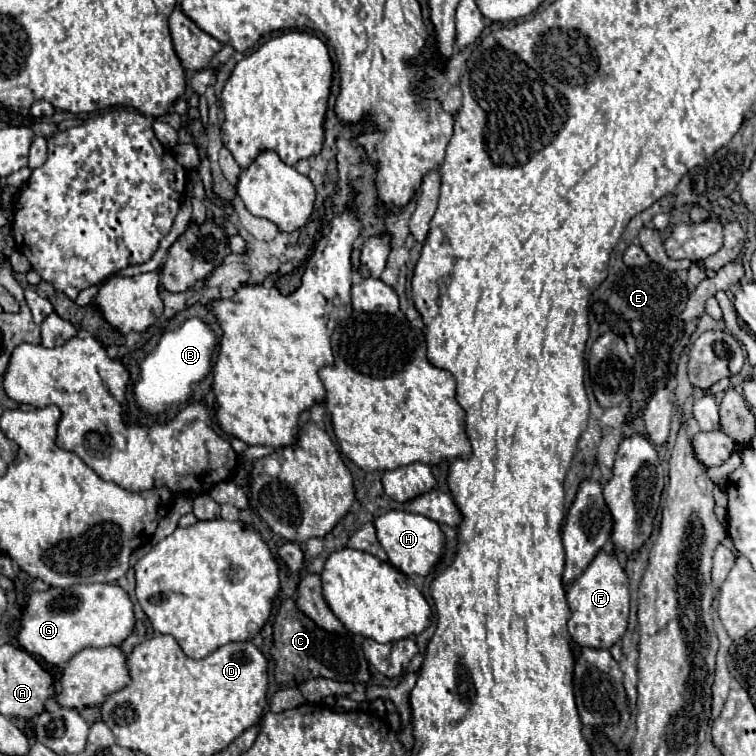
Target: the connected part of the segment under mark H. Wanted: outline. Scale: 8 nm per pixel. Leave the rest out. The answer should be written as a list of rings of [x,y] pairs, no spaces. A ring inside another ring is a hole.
[[[391,510],[375,520],[375,528],[377,528],[377,538],[379,538],[381,546],[389,556],[389,562],[407,576],[411,576],[411,574],[427,576],[445,554],[445,534],[441,532],[437,522],[433,522],[421,514]]]

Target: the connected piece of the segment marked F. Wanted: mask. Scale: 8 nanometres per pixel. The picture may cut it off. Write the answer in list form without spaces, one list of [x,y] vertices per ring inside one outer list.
[[[599,552],[589,568],[567,586],[567,602],[571,608],[569,634],[579,646],[609,650],[627,630],[629,620],[629,588],[627,574],[611,552]]]

